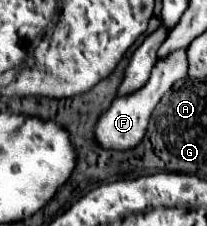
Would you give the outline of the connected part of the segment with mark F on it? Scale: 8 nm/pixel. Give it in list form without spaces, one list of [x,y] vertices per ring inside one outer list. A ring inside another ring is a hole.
[[[176,51],[176,55],[170,55],[170,59],[158,59],[158,63],[152,69],[152,75],[148,79],[148,83],[144,87],[140,87],[138,91],[134,91],[132,95],[126,97],[118,97],[112,101],[112,105],[98,117],[96,127],[94,127],[94,141],[98,147],[102,149],[112,149],[112,151],[126,151],[126,149],[134,149],[150,123],[150,117],[156,109],[156,105],[160,103],[160,99],[170,91],[170,87],[178,81],[186,77],[186,51]]]

